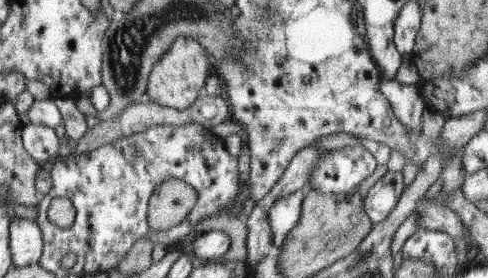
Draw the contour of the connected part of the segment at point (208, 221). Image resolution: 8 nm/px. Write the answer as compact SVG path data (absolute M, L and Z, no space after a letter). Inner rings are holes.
M222 213L215 217L205 217L199 228L205 228L208 231L220 230L230 237L230 248L227 253L222 256L225 261L241 261L247 260L247 237L248 226L245 219L239 213Z

